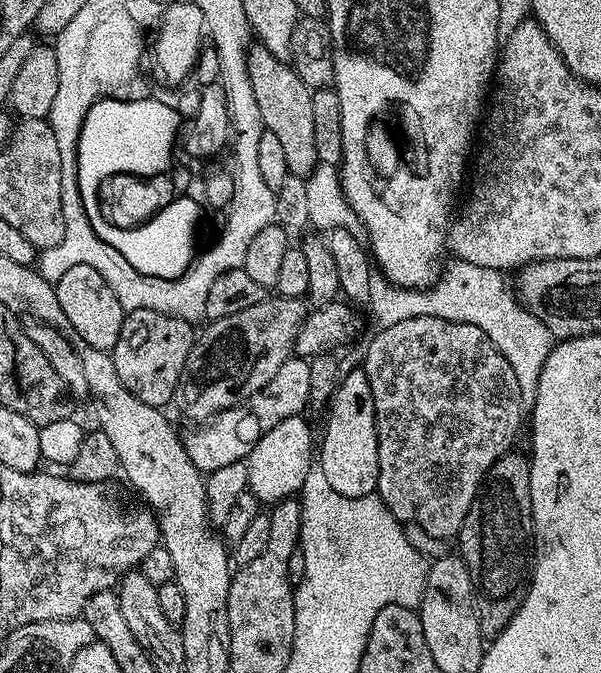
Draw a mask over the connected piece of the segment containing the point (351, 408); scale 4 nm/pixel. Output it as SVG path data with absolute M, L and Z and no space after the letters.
M356 366L353 372L345 371L341 375L340 385L331 398L327 412L328 425L324 428L324 441L318 444L318 466L322 474L326 474L326 482L330 482L338 494L346 494L346 498L373 495L380 473L376 411L374 394L370 394L370 382L363 367Z

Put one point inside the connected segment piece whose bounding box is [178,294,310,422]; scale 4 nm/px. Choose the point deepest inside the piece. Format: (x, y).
(236, 356)

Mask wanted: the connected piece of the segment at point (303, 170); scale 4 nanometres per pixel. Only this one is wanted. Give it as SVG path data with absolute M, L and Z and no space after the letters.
M259 42L253 43L248 49L246 68L250 74L250 86L254 86L254 99L258 102L258 111L262 114L262 122L266 131L279 138L282 150L286 157L286 166L293 176L307 178L314 171L316 164L320 163L318 150L314 150L314 113L312 108L313 89L298 78L288 60L280 60Z

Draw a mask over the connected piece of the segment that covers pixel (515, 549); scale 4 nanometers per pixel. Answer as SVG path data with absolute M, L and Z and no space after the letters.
M517 450L508 451L484 475L476 500L460 527L459 555L472 575L476 587L476 612L486 638L495 638L514 618L528 593L534 563L532 499L530 498L529 457Z

